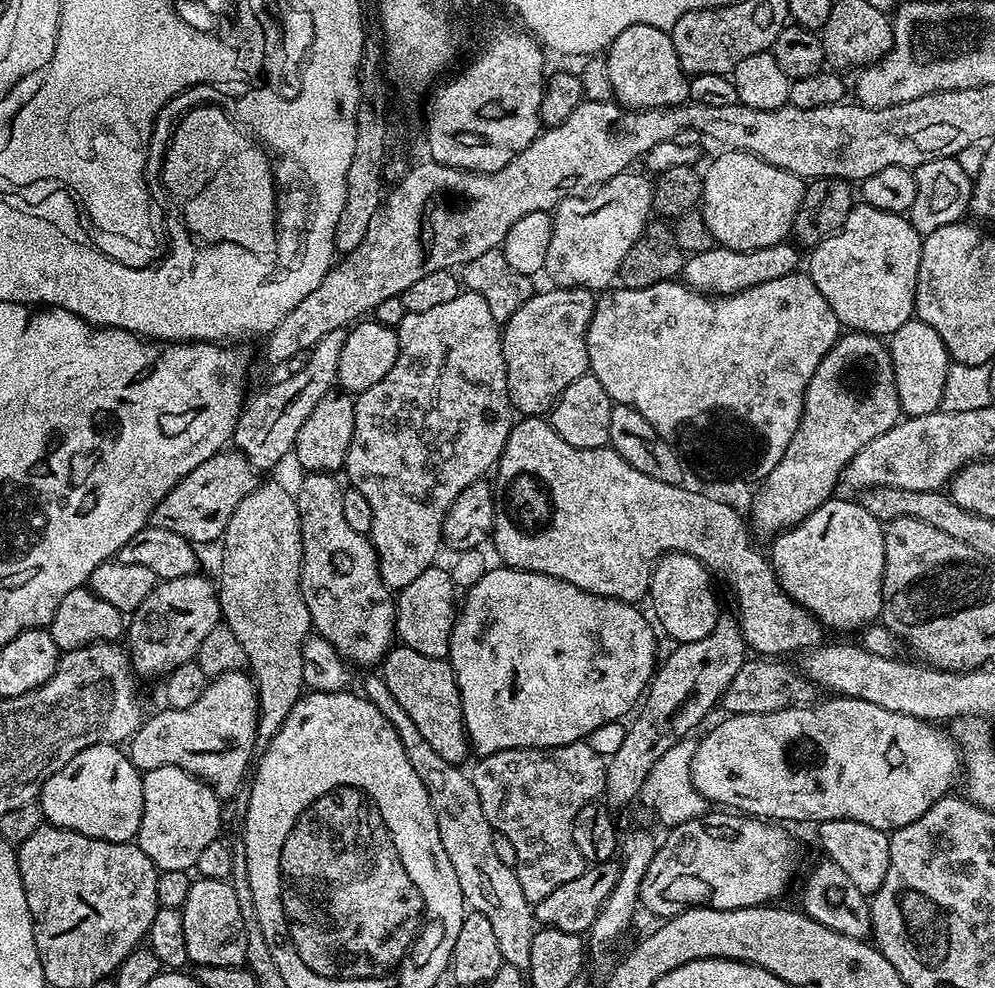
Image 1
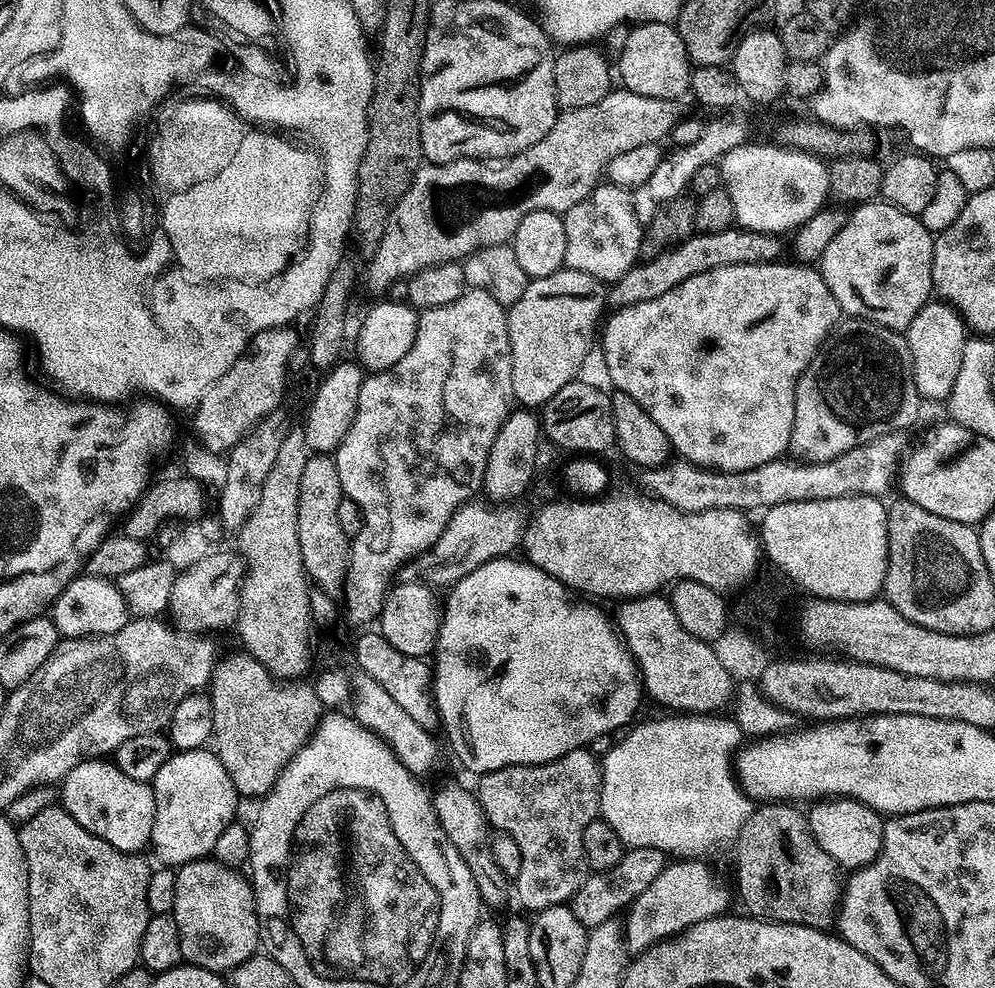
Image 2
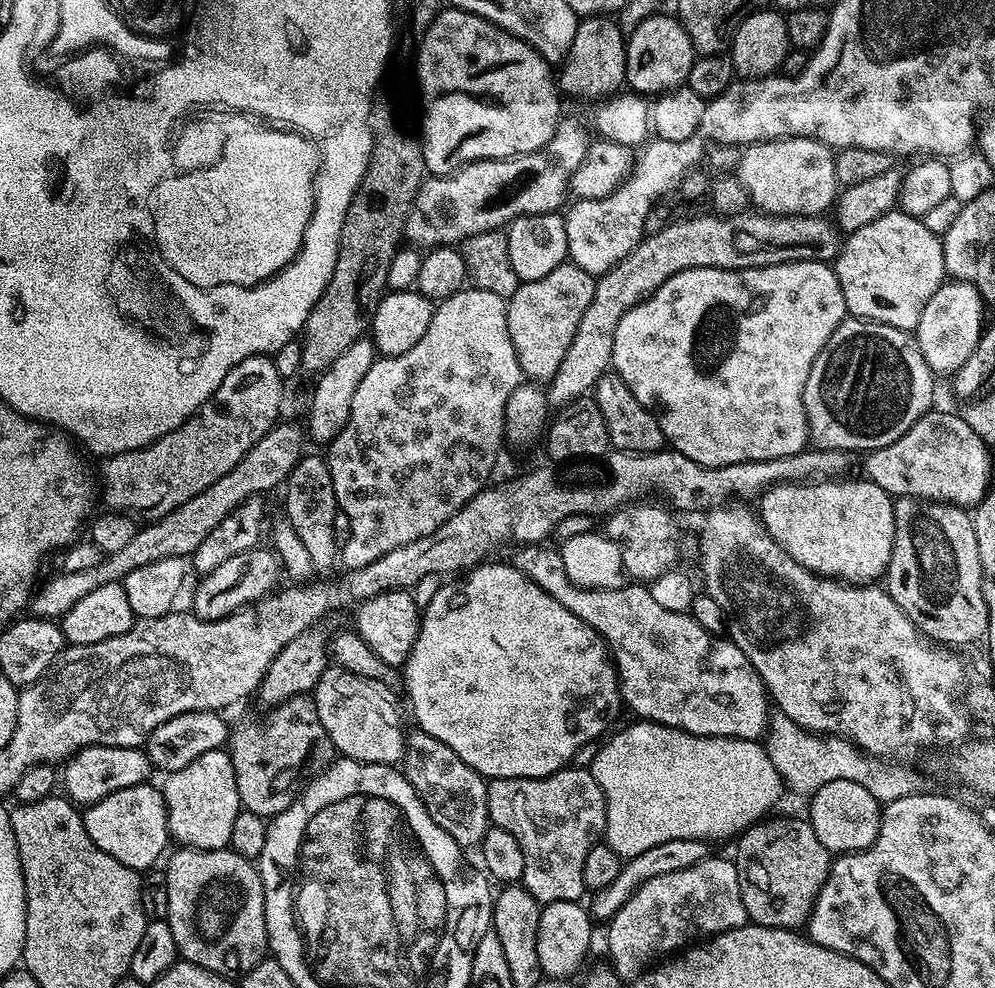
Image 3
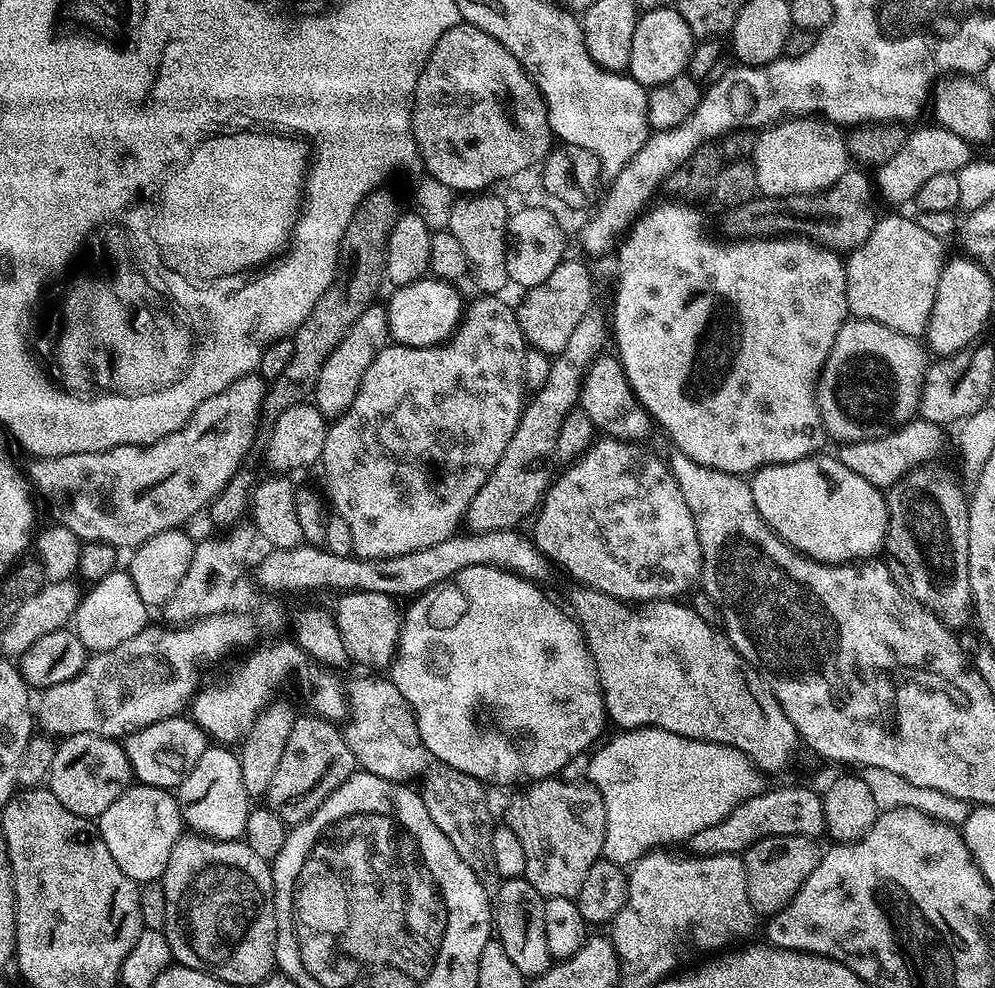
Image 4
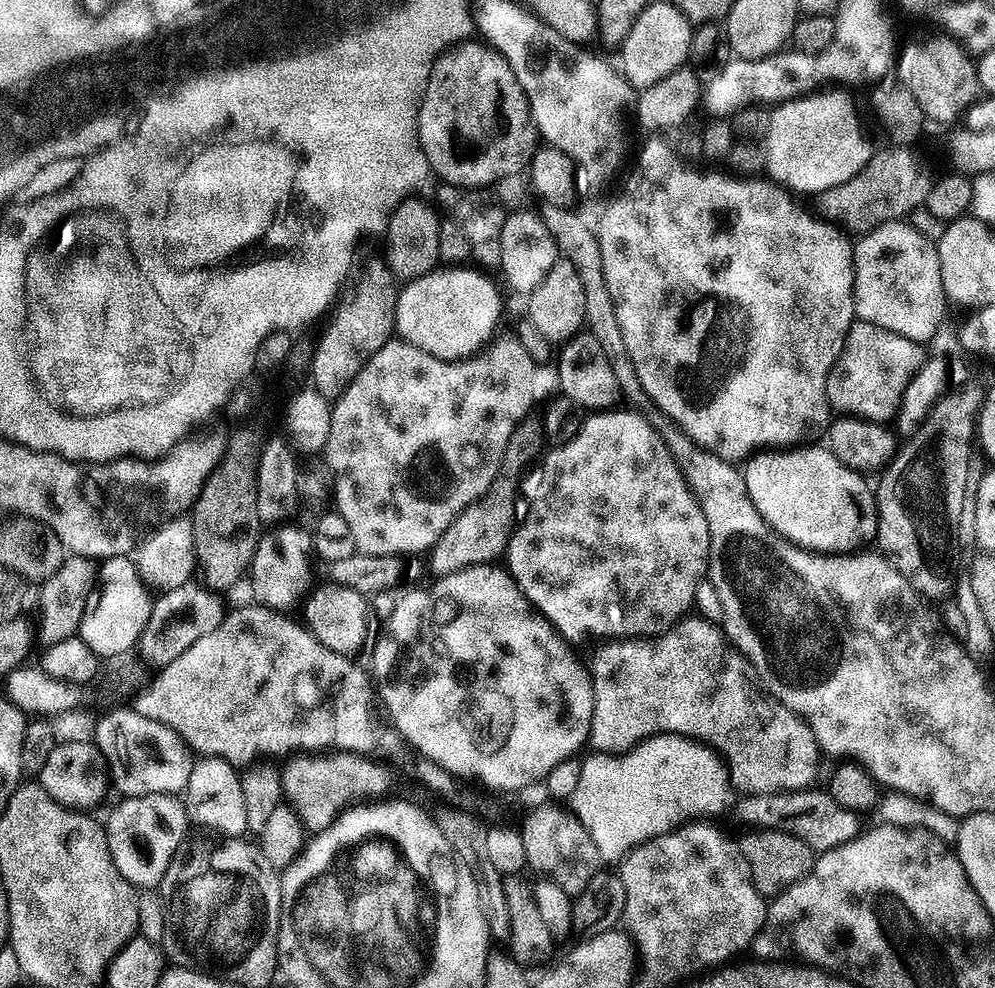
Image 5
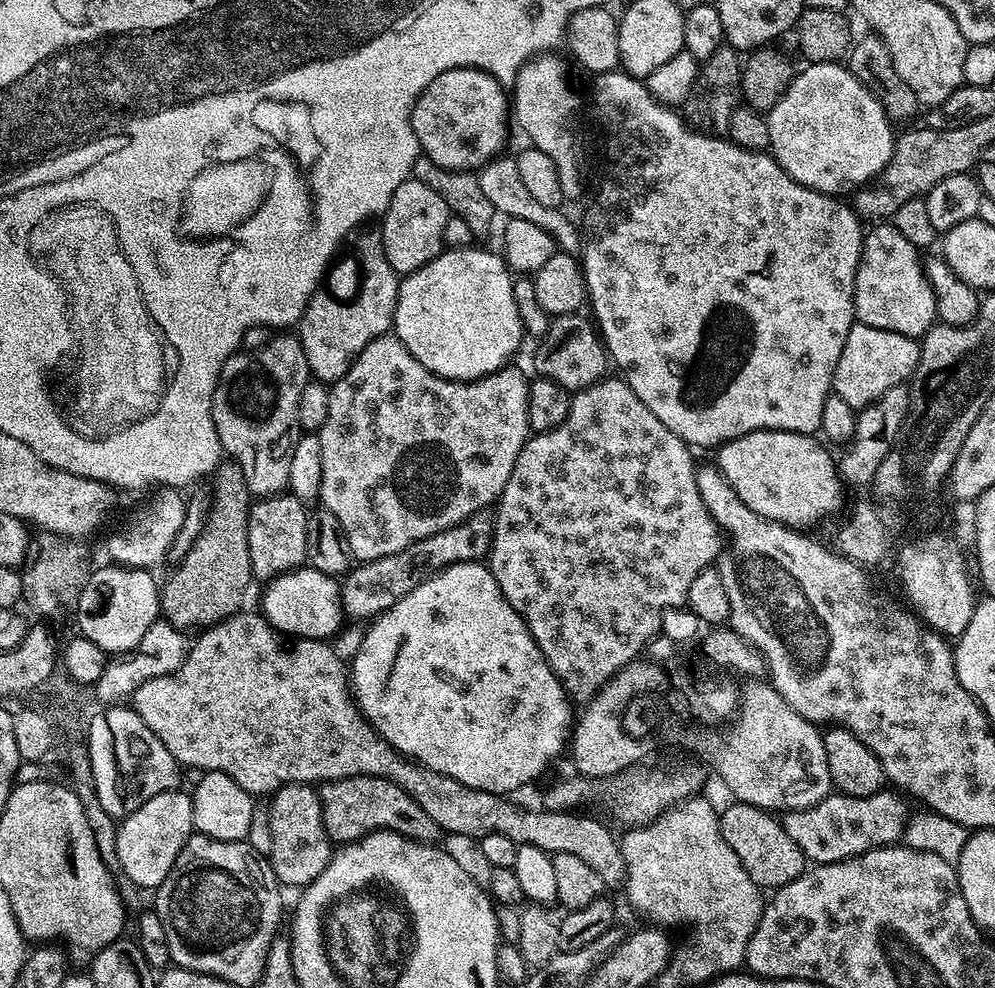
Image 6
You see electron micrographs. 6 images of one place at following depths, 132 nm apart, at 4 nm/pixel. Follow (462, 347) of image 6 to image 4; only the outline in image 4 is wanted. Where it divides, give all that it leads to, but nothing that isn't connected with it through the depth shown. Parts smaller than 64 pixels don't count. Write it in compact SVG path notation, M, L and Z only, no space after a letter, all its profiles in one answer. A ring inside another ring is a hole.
M425 278L407 284L393 291L393 296L386 300L388 309L388 335L397 344L411 348L429 348L443 344L456 331L462 319L462 303L453 285L446 280Z

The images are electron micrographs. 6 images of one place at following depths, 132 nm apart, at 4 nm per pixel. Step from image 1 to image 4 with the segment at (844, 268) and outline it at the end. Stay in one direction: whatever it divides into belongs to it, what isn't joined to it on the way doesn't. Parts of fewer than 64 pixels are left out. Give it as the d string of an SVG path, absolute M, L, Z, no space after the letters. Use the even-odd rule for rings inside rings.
M888 216L877 219L870 238L846 260L848 311L857 320L873 320L907 336L923 337L928 331L930 310L938 278L946 263L945 245L918 226L915 218Z

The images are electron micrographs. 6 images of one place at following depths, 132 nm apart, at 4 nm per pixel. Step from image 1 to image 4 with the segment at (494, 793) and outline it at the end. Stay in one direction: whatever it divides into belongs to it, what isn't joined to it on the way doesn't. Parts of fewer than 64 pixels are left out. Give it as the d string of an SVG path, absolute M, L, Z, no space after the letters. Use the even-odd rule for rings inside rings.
M549 778L533 780L508 804L506 823L526 849L526 870L523 879L534 886L547 899L573 899L582 890L582 882L586 879L586 870L601 855L604 827L606 826L606 806L602 802L602 794L587 779L560 780L564 778Z

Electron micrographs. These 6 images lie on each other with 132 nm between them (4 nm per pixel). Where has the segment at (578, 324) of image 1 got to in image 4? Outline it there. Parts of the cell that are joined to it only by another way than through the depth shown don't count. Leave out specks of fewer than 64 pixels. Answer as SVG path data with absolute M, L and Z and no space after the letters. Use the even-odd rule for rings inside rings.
M566 258L538 286L527 289L516 308L516 317L525 341L539 352L547 352L549 357L566 350L570 334L582 322L582 318L594 306L592 300L592 272L580 260Z

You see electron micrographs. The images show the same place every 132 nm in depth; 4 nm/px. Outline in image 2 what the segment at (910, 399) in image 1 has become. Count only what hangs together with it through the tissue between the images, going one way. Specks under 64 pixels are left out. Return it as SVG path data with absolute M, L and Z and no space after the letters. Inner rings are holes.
M929 302L922 306L922 310L918 310L918 314L914 314L914 322L910 322L906 335L912 359L914 386L921 401L947 401L950 390L954 390L958 369L962 366L962 346L966 339L964 319L949 304Z

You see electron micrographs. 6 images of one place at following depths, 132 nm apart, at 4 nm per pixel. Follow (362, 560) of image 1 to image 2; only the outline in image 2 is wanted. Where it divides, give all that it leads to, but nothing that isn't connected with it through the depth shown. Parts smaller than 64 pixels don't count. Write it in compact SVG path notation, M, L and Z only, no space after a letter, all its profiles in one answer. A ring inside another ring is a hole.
M328 454L309 455L302 469L302 486L298 486L298 542L309 581L329 594L339 593L348 575L350 539L338 524L338 504L344 497L335 459Z

